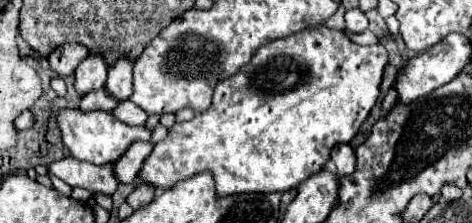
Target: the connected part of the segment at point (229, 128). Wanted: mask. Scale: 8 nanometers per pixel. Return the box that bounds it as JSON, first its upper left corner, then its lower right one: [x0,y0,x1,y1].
[139,26,389,196]

